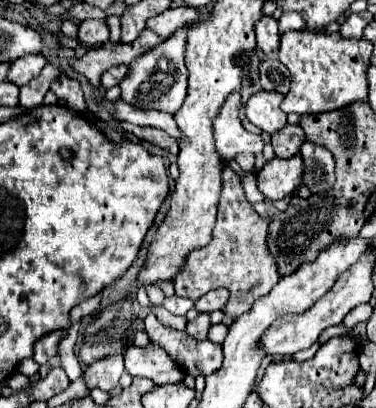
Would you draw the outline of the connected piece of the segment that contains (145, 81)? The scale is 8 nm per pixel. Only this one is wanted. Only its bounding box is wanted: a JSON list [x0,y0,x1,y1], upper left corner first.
[121,26,187,114]

